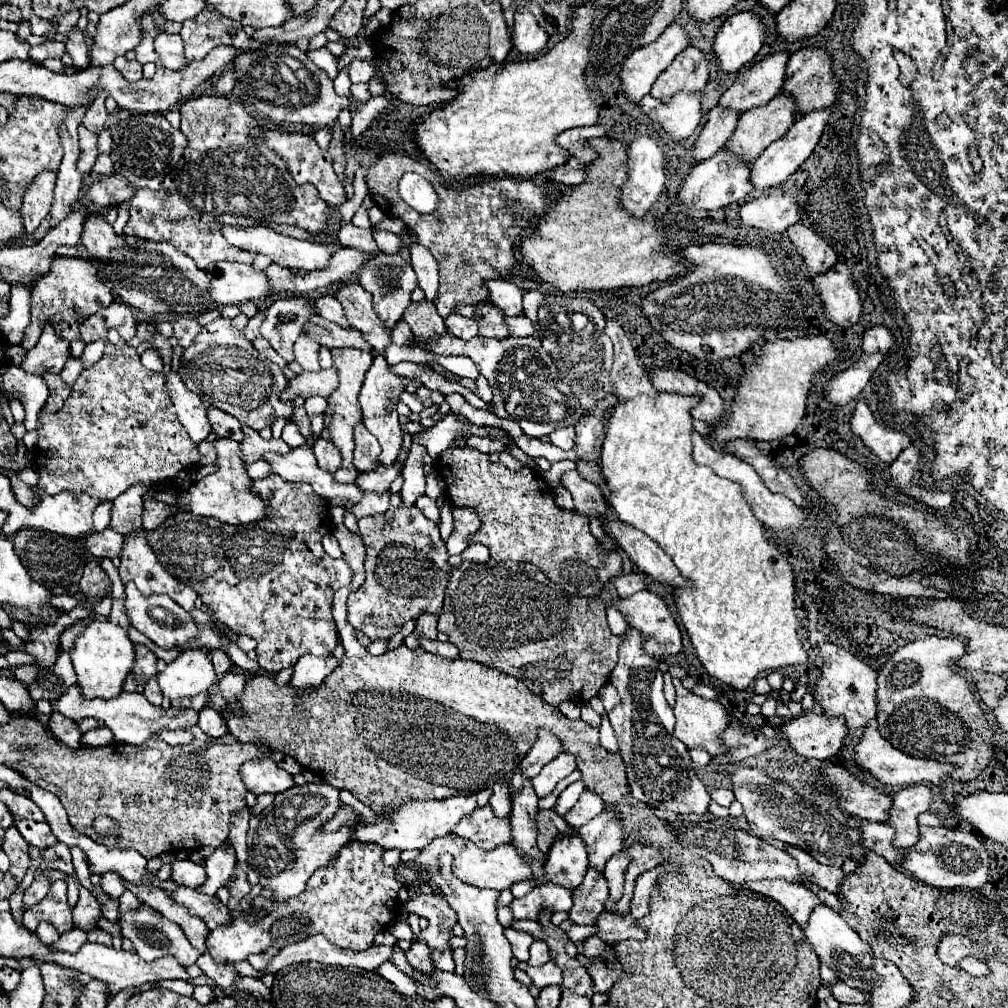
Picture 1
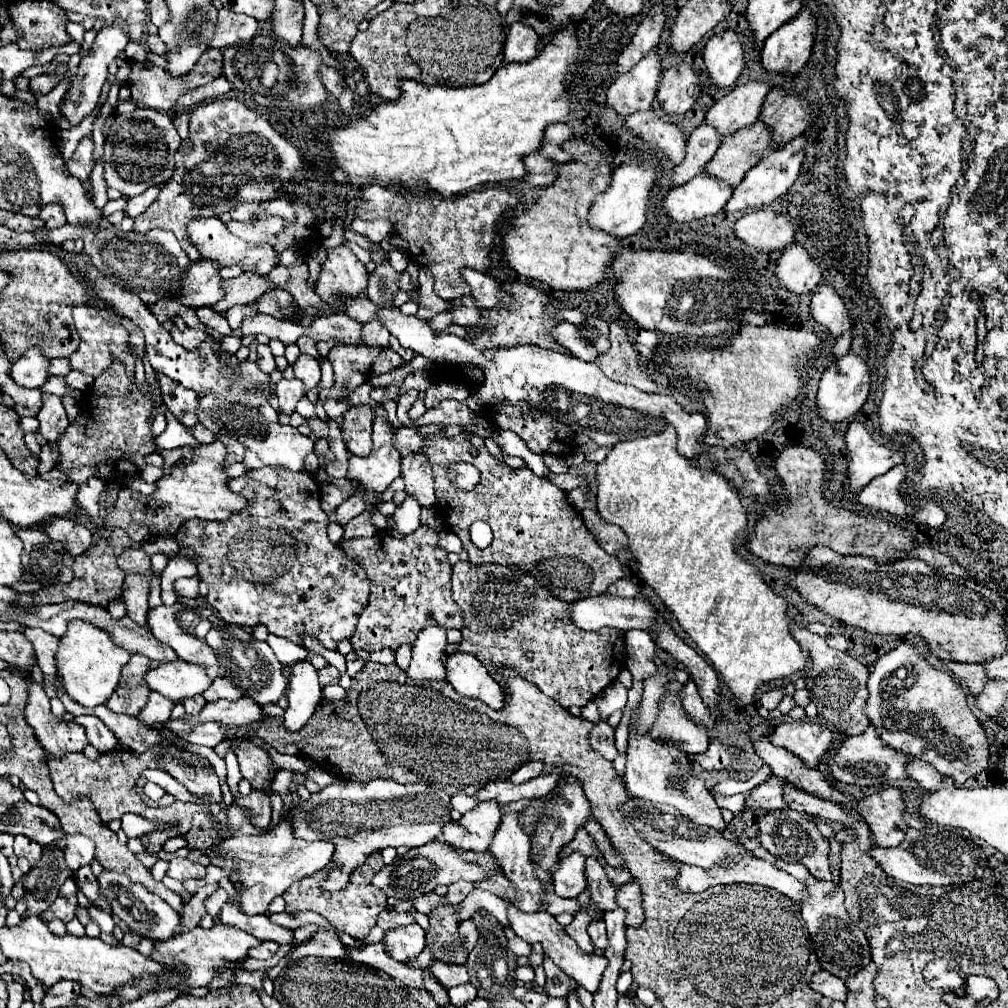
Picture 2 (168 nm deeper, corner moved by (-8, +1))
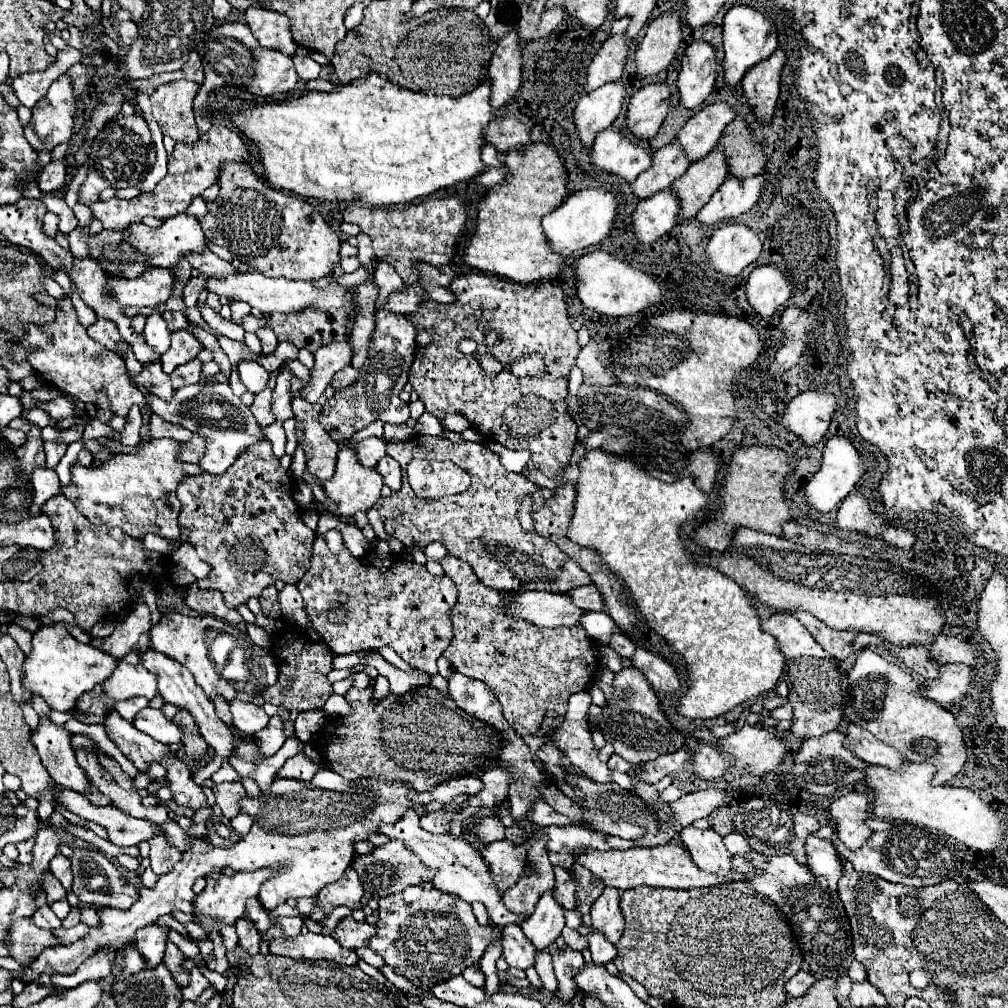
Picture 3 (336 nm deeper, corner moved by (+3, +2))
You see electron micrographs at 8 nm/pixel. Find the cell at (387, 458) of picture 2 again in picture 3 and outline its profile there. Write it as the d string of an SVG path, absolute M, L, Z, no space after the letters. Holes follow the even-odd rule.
M341 446L335 474L323 482L325 494L337 502L339 514L351 518L359 510L369 510L381 498L383 476L375 468L359 462L353 446Z

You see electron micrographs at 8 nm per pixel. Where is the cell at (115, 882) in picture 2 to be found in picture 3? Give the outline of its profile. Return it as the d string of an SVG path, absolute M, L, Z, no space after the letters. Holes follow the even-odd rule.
M79 848L71 856L71 870L73 870L73 892L83 904L99 904L99 906L111 906L119 910L131 908L135 900L139 900L137 888L125 880L121 870L109 862L101 852L89 850L89 848Z

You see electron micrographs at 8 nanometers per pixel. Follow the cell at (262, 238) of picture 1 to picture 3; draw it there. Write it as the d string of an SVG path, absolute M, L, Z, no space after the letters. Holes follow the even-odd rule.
M179 214L179 216L167 218L159 228L149 228L141 222L141 224L131 224L129 230L131 230L129 242L149 258L147 262L151 266L159 266L159 268L173 268L179 264L179 260L185 260L187 254L193 254L193 252L201 254L207 248L207 238L203 234L199 220L189 214Z

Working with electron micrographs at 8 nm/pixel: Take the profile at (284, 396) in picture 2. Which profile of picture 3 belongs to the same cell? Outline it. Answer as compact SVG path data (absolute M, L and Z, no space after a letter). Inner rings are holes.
M267 386L263 392L255 396L255 402L249 406L259 426L269 426L275 422L275 416L271 416L271 400L273 400L273 390Z

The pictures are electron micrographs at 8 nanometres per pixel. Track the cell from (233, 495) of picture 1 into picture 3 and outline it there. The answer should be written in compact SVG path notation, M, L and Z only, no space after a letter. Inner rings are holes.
M159 438L159 440L151 440L149 444L139 444L137 446L137 452L135 454L115 454L109 458L109 462L97 466L97 468L85 468L81 464L75 464L73 466L73 484L69 488L63 488L63 494L65 498L69 498L77 510L91 522L91 524L105 524L109 528L113 526L119 526L123 532L127 532L129 536L133 538L143 538L145 534L153 532L153 534L159 534L163 538L169 538L169 540L177 540L179 538L179 528L175 528L177 524L177 514L181 512L181 504L179 504L179 498L177 498L177 486L187 478L185 470L183 470L183 462L179 460L179 454L181 454L181 444L173 438ZM131 496L147 496L155 510L157 510L157 516L155 516L155 524L143 524L143 522L137 522L137 518L131 518Z

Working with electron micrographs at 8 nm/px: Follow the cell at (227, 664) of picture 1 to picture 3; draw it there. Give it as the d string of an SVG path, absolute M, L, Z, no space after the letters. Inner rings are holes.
M211 696L211 698L213 698L213 704L215 704L215 710L217 710L217 716L219 716L227 726L231 726L229 704L223 700L223 696Z

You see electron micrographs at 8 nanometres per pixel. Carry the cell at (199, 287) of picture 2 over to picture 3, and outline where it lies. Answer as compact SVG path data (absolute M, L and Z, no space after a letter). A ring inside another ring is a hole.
M149 268L135 280L109 278L109 290L115 292L121 306L157 306L173 294L177 276L167 268Z

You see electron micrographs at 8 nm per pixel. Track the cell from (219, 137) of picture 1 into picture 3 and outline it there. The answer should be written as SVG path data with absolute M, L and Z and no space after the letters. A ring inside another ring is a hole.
M213 124L211 130L203 132L195 144L187 144L187 142L177 142L175 150L171 154L169 160L169 170L167 176L157 184L157 188L149 194L141 194L133 200L117 200L111 198L107 202L95 202L91 204L93 216L99 218L103 222L103 226L109 230L125 230L129 224L133 222L141 222L145 216L153 216L153 218L171 218L177 216L181 212L187 212L187 208L191 206L193 198L199 198L203 194L203 190L207 190L209 186L217 184L219 180L219 168L227 162L237 162L237 164L249 164L251 154L249 154L249 146L241 140L241 136L223 126L223 124Z

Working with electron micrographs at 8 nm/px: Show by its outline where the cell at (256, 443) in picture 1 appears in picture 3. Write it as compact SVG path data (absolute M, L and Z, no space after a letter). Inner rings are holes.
M193 436L189 442L181 444L181 460L183 460L183 462L199 464L203 452L205 452L205 444L203 444L201 436Z

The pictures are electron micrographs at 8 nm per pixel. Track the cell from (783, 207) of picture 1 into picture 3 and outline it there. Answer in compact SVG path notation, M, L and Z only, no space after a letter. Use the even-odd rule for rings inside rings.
M725 224L709 240L707 256L715 270L725 276L739 276L761 256L763 242L753 228L745 224Z

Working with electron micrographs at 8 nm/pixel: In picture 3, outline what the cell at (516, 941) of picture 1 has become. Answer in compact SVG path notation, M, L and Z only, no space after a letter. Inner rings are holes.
M411 886L379 900L377 936L371 938L369 948L381 954L385 964L393 966L399 974L409 980L417 978L423 988L431 988L473 966L485 948L495 942L503 942L499 928L479 926L473 912L467 912L467 902L439 890Z

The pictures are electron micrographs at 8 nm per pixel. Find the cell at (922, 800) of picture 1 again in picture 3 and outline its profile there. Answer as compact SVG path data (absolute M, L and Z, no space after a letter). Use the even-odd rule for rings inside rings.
M849 792L837 798L831 806L831 816L837 820L837 838L851 850L861 848L873 834L867 826L867 818L871 816L871 800L867 794Z

